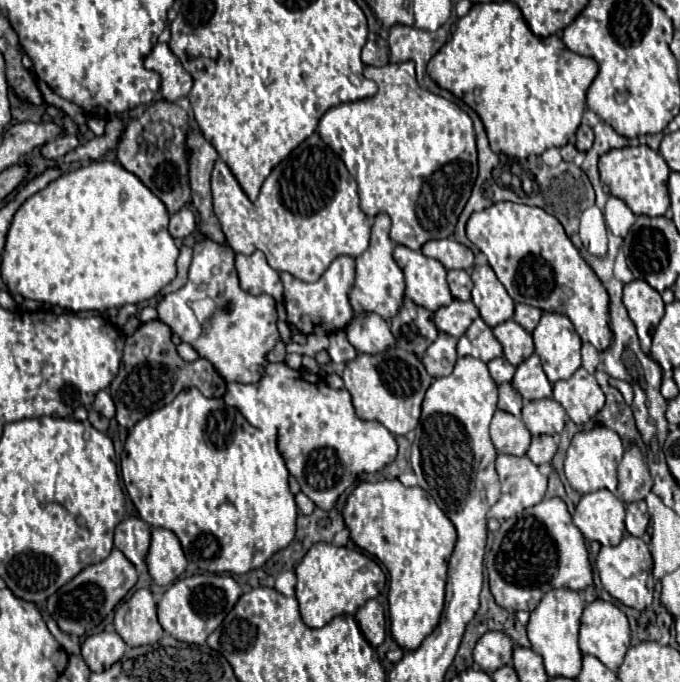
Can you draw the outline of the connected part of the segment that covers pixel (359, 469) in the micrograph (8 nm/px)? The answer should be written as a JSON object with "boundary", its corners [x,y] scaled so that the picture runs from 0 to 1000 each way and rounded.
{"boundary":[[[394,532],[388,541],[388,550],[376,562],[335,562],[332,594],[347,597],[368,623],[385,626],[385,620],[397,620],[409,629],[409,655],[412,664],[421,673],[421,685],[426,696],[435,699],[435,705],[444,714],[444,723],[453,726],[465,743],[485,749],[497,729],[515,717],[529,694],[553,694],[574,682],[582,673],[585,652],[579,638],[553,617],[532,617],[524,611],[515,576],[509,570],[488,570],[479,565],[479,559],[471,550],[453,547],[447,541],[426,541],[421,532]]]}

